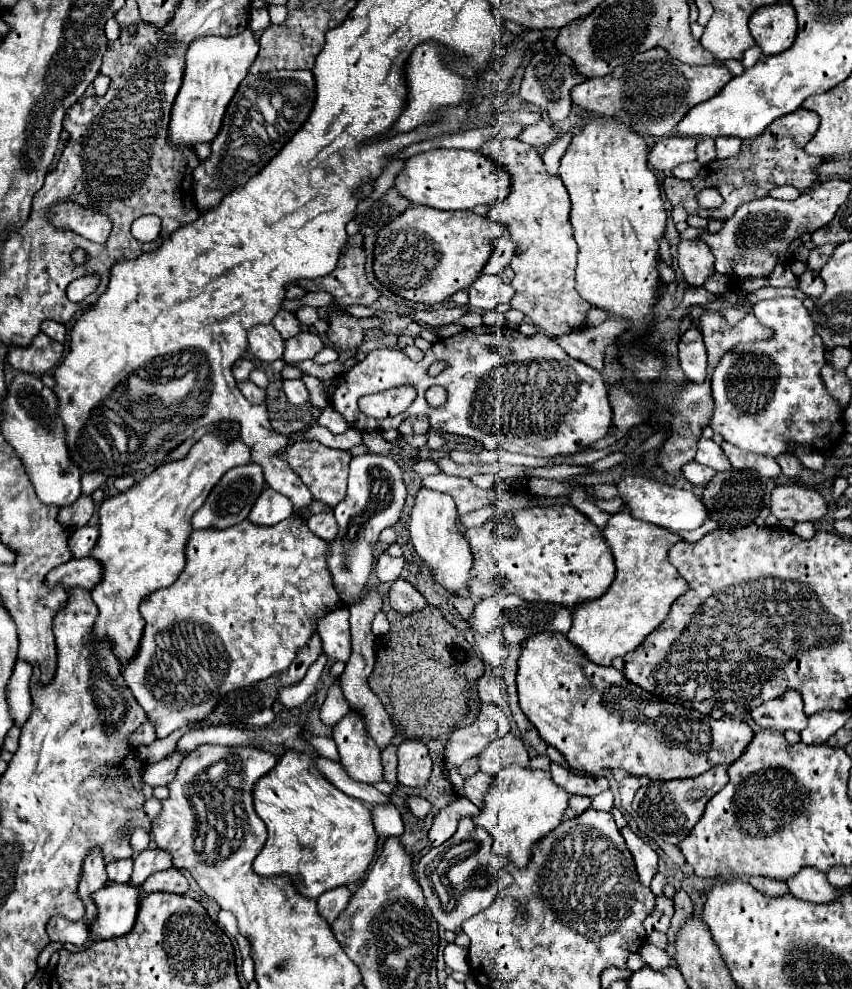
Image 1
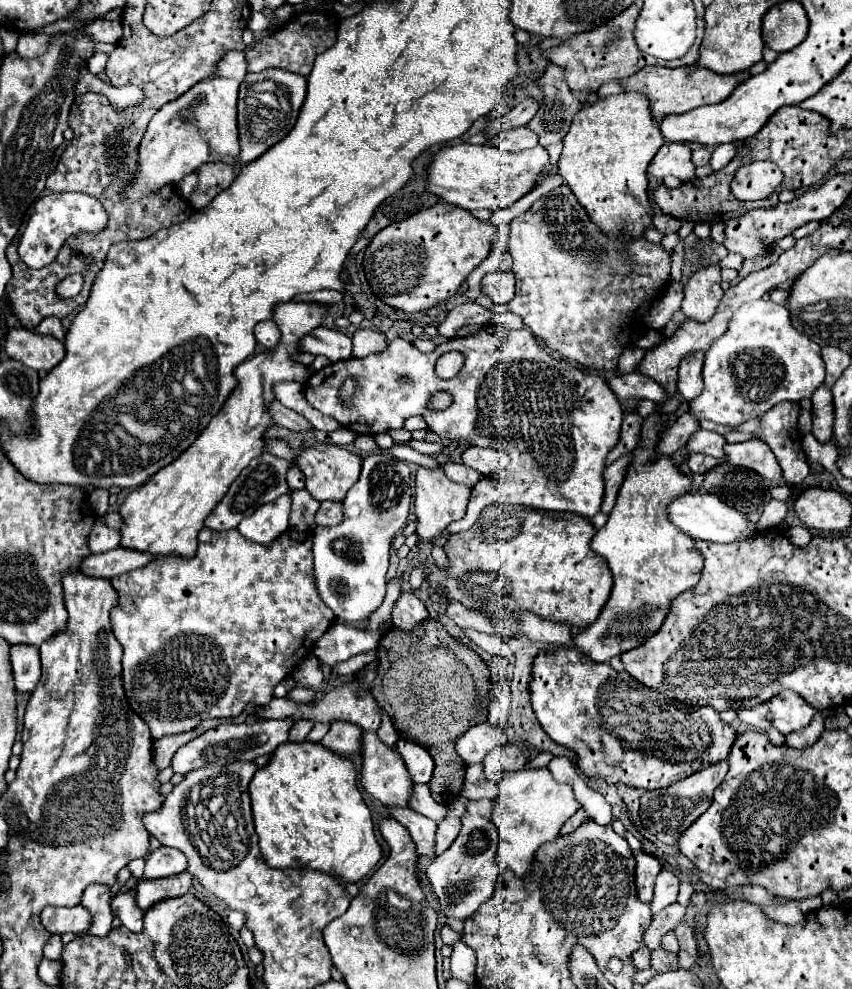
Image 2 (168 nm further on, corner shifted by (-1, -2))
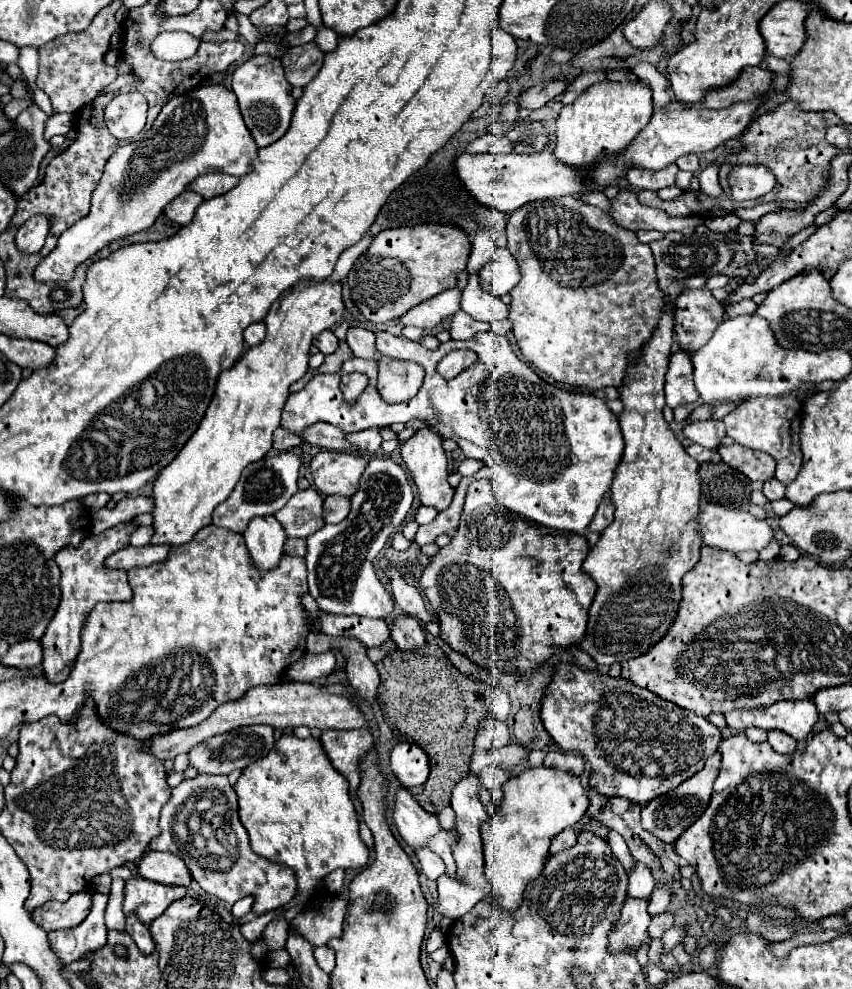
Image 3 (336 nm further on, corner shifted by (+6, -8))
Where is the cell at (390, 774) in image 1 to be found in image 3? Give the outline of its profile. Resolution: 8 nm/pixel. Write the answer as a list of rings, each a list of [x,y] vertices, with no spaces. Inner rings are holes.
[[[310,631],[308,633],[308,653],[312,653],[312,647],[318,647],[322,651],[328,649],[340,649],[346,655],[348,667],[348,683],[354,689],[354,693],[368,701],[374,703],[376,699],[376,687],[380,683],[378,671],[374,663],[366,657],[366,647],[358,639],[348,639],[348,637],[328,637],[320,631]]]

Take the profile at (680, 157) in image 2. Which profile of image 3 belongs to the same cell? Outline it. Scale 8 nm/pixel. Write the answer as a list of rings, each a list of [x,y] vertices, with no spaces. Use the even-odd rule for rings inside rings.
[[[672,163],[672,167],[664,167],[664,171],[648,171],[642,167],[634,167],[628,171],[626,179],[630,181],[630,185],[638,187],[638,189],[652,189],[658,191],[662,187],[674,185],[674,177],[678,173],[678,165]]]

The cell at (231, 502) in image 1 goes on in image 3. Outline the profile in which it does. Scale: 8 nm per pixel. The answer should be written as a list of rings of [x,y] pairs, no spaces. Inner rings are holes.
[[[282,451],[282,453],[276,453],[272,457],[264,457],[252,465],[248,465],[242,471],[242,477],[236,483],[230,497],[214,509],[212,523],[216,527],[226,527],[230,531],[244,533],[244,529],[252,517],[274,515],[298,491],[298,485],[296,485],[298,469],[300,469],[300,457],[290,451]]]

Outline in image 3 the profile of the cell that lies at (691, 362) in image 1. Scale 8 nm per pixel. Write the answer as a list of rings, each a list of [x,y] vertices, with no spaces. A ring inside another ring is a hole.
[[[676,351],[670,357],[664,391],[666,391],[666,403],[670,407],[678,407],[682,403],[694,403],[698,399],[692,381],[692,361],[686,351]]]

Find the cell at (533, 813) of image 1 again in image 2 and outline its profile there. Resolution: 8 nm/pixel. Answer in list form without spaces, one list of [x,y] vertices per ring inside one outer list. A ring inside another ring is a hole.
[[[547,767],[503,773],[498,784],[501,789],[499,799],[493,809],[493,823],[501,831],[501,843],[497,851],[497,865],[501,869],[511,869],[517,877],[525,877],[535,861],[535,851],[543,843],[551,843],[559,837],[559,827],[573,817],[581,805],[575,799],[571,785],[557,783]]]

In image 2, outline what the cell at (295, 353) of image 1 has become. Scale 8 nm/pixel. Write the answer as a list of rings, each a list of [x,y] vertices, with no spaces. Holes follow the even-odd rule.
[[[317,327],[301,341],[301,349],[305,353],[325,355],[331,361],[341,361],[341,359],[349,359],[351,357],[353,343],[345,333],[341,333],[337,329]]]

